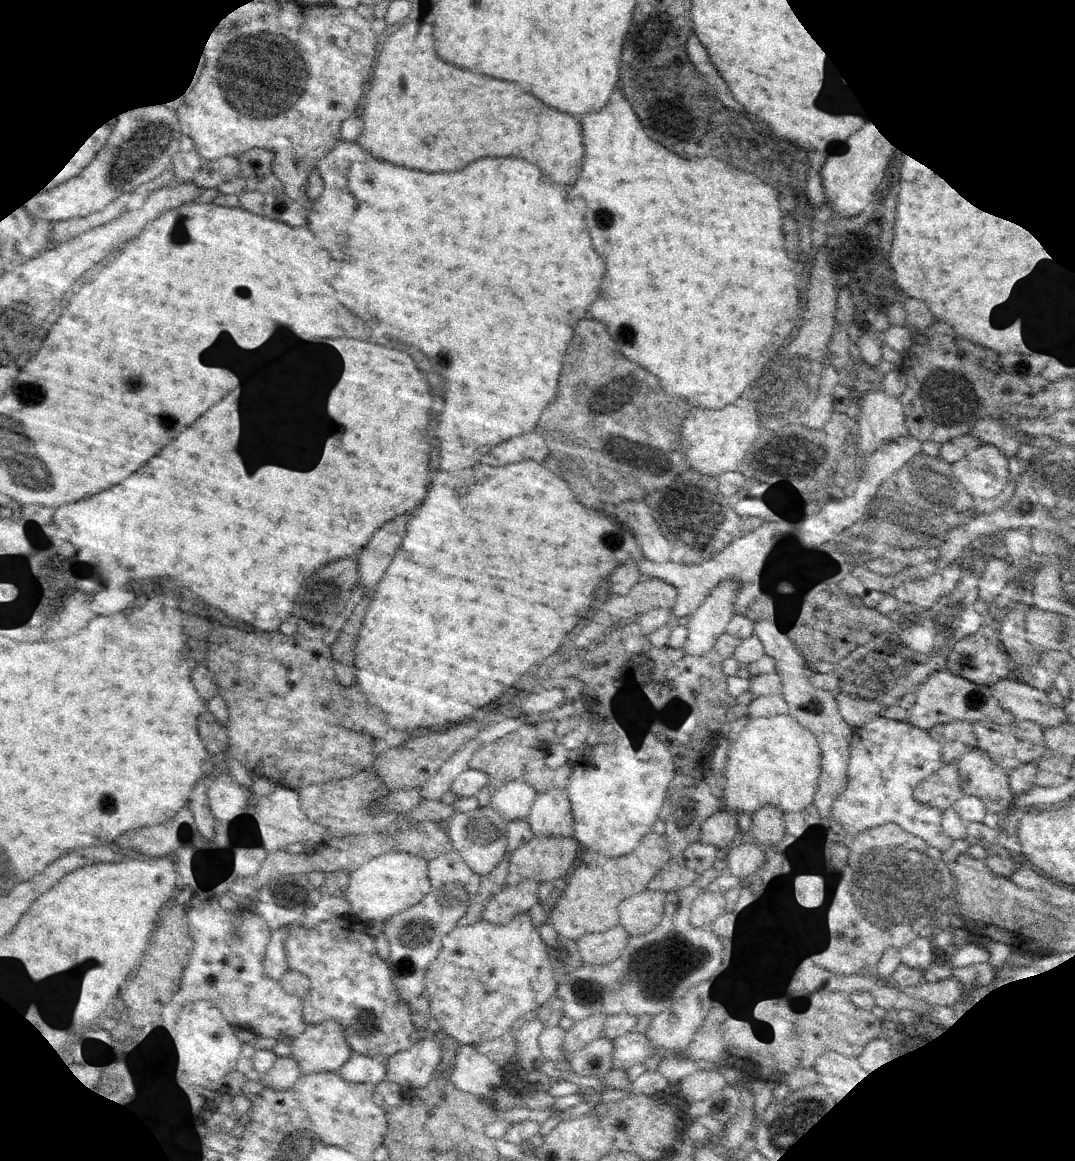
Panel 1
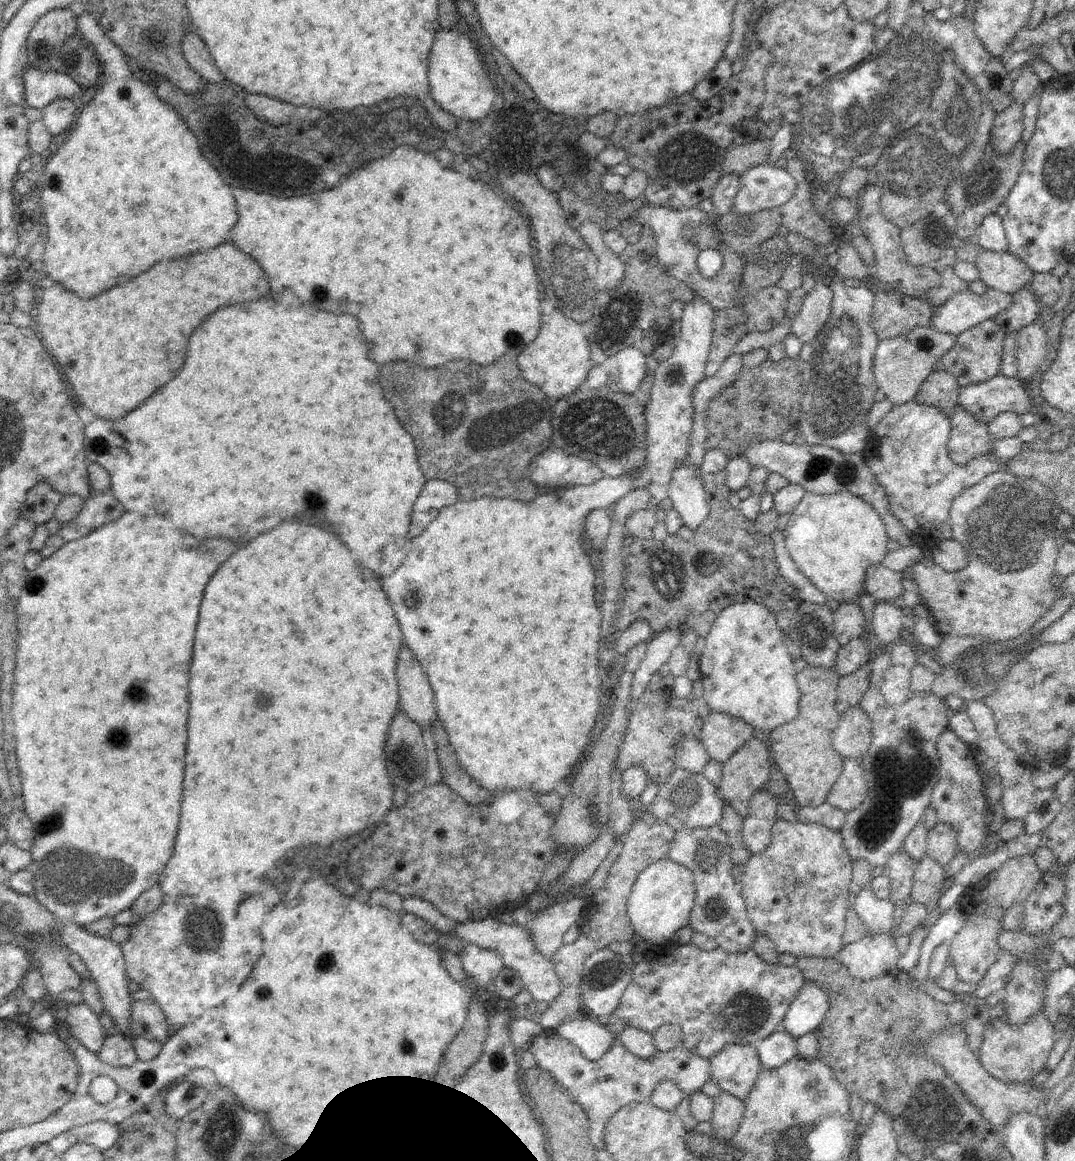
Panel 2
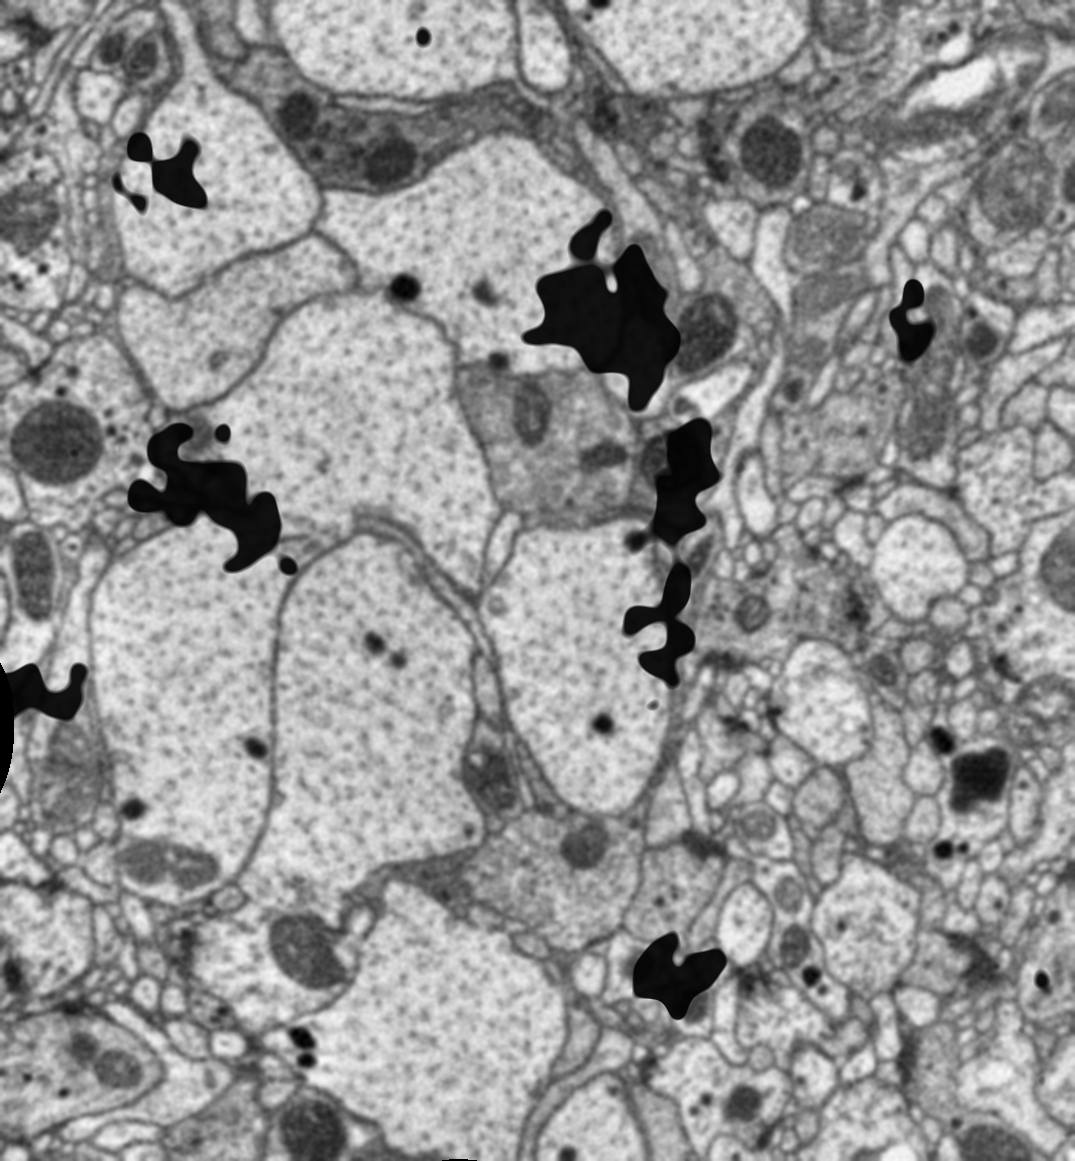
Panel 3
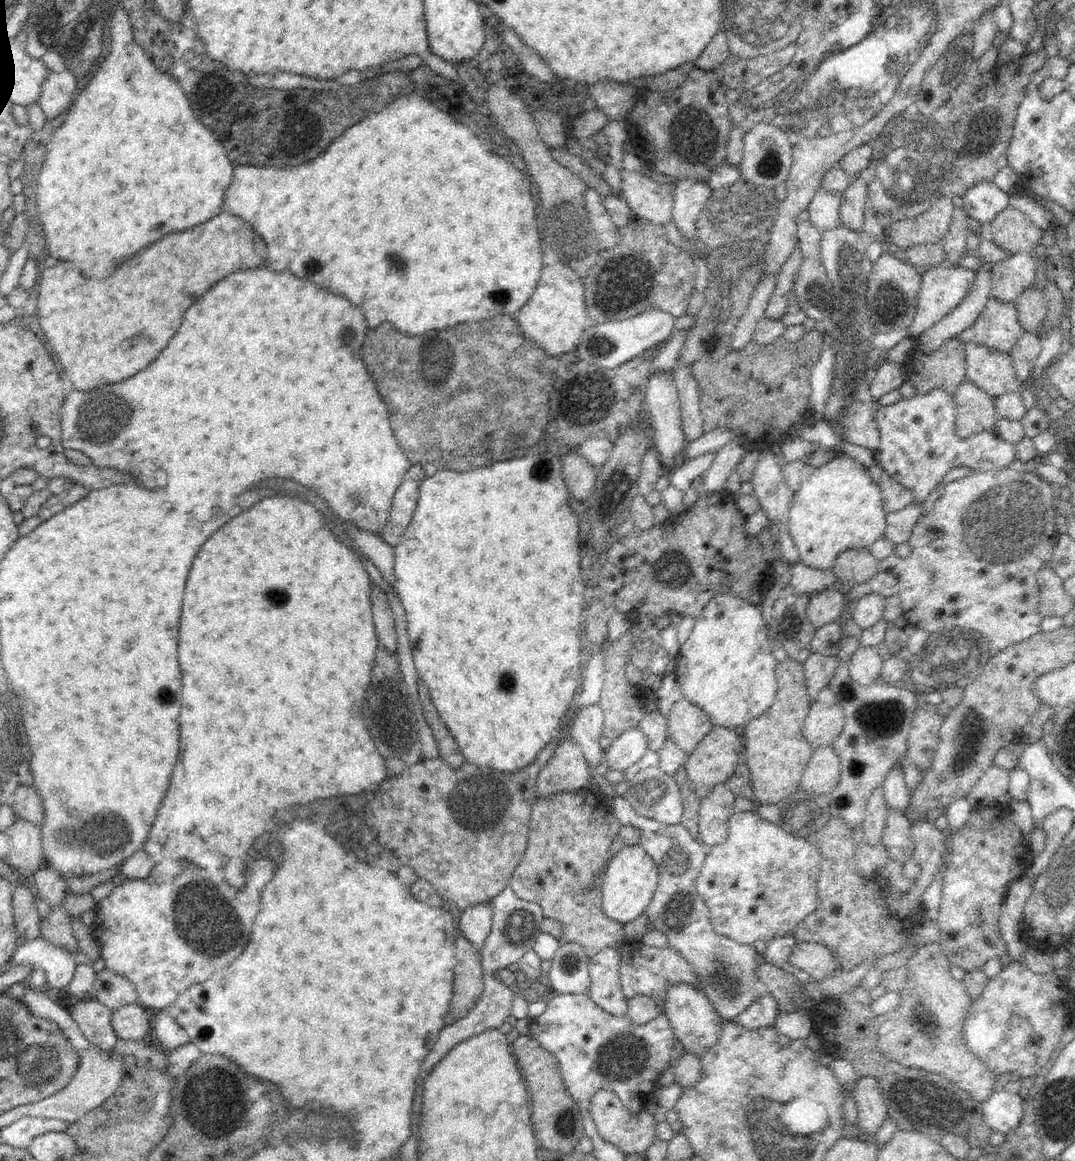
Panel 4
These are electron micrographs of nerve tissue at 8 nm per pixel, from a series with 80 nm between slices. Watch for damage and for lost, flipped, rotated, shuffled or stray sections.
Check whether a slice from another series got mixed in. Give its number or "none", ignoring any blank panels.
none

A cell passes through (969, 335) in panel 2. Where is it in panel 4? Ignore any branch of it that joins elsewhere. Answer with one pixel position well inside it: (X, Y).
(1000, 327)

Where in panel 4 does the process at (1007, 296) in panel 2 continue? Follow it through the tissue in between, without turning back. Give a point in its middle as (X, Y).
(942, 290)

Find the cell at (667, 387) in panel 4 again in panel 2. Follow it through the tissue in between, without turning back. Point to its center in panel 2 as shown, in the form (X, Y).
(690, 501)

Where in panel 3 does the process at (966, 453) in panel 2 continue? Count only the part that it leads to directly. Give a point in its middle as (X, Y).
(1053, 454)

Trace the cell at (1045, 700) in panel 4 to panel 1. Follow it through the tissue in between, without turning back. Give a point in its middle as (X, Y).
(841, 1077)

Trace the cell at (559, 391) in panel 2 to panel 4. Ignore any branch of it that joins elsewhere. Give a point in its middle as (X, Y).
(556, 317)

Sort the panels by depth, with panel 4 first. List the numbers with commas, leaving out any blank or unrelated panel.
4, 3, 1, 2

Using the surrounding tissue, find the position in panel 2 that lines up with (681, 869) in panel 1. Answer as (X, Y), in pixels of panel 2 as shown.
(846, 674)

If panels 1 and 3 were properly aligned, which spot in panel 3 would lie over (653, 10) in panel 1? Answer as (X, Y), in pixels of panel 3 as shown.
(284, 112)

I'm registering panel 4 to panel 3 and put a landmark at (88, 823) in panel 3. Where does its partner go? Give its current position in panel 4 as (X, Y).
(6, 804)

